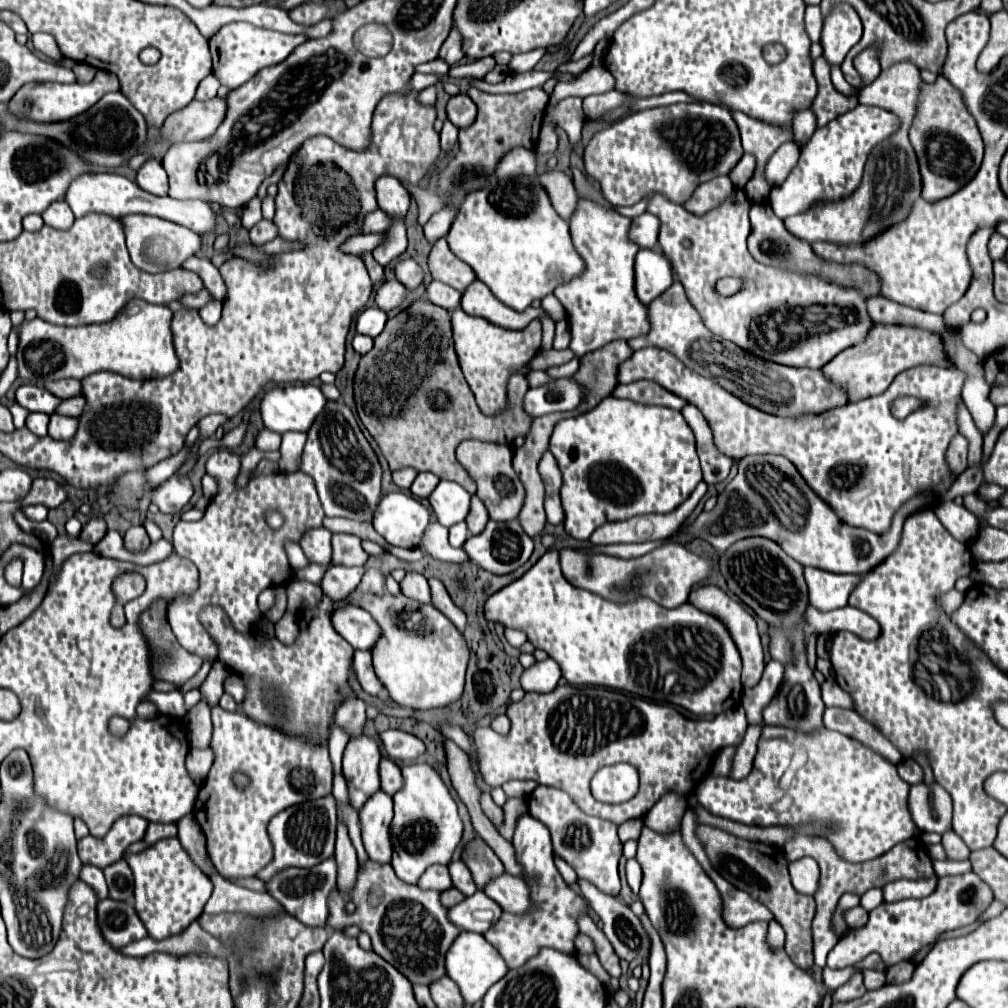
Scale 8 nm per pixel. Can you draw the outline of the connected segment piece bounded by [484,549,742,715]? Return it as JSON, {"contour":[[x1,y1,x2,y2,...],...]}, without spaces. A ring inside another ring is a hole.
{"contour":[[550,549,546,551,538,563,526,571,520,579,516,579,514,583,506,585,504,589,500,589,498,593,494,593,486,605,484,605,484,617,488,621,494,621,494,623,502,623,504,627,512,627,512,629,518,629,518,631,524,631,528,641,536,647,536,649,542,649,546,651,562,669,562,677,570,683,570,685,602,685,602,687,612,687,612,689,622,689,622,691,630,691,630,693,636,693,640,695,642,699,648,699,648,701,654,701,654,703,672,703,672,705,678,705,678,707,684,707,688,709,690,713,694,715,720,715,722,711,726,711,728,707,736,707,738,705,738,697,740,697,740,691,742,691,742,685,740,685,740,671,742,671,742,659,740,659,740,653,736,649,736,643,732,641,726,625,710,615,710,613,704,613,700,609,696,609,694,605,690,603,684,603,676,609,664,609,660,607,658,603,652,603,650,599,638,599,634,603,612,603,612,601,606,601,606,599,598,599,598,595,590,593,590,591,584,591,584,589,576,589,574,585,570,585,566,581,566,577,562,575,560,571,560,555,558,555,558,549]]}

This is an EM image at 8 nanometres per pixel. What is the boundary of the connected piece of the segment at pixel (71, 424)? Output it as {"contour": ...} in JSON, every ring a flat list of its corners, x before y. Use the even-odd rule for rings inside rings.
{"contour":[[52,413,48,423,48,435,52,439,72,439,72,435,78,429,78,421,74,417,62,417]]}

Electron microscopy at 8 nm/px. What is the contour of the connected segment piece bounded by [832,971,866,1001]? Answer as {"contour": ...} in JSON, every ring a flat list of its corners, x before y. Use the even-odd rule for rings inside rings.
{"contour":[[856,971,856,973,850,977,850,981,846,981,842,987,838,987,838,989,834,991,832,999,834,999,834,1001,848,1001,848,999,856,999,856,997,864,995,864,991,866,991,866,987,864,987,864,983,862,983,862,971]]}

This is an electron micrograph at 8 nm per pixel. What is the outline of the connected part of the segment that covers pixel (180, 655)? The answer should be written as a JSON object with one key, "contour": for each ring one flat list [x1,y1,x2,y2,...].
{"contour":[[158,599,156,603,152,603,150,609,144,611,144,615,140,615,140,629,142,629,142,635,144,639,148,641,148,649,152,651,152,677,158,679,158,681,168,681,172,685,176,685,176,689,180,689,190,677,196,675,196,671,200,669,202,665,202,659,198,655,192,655,188,651,184,651,176,637,172,635,170,627,168,627,168,621,164,619,166,617,166,611,164,611,164,601]]}

